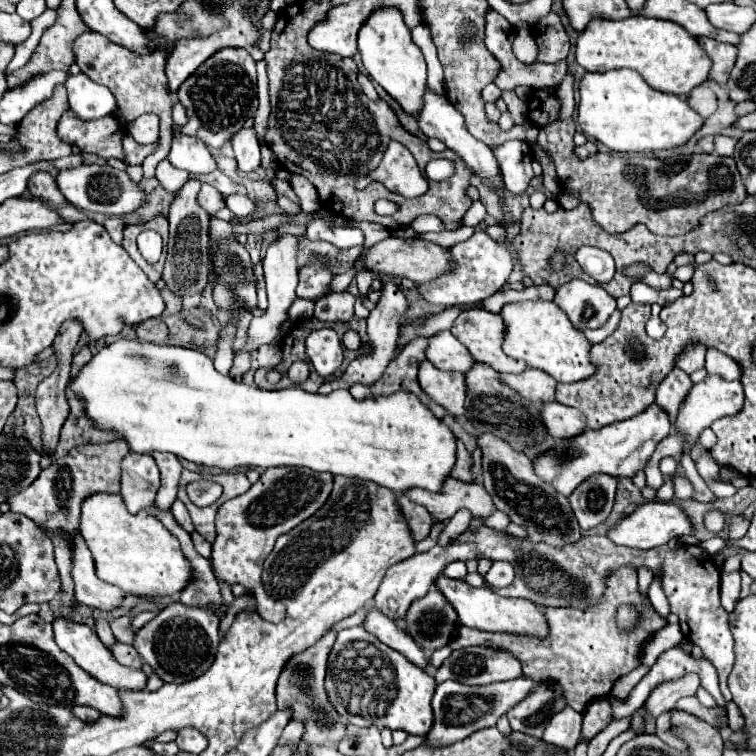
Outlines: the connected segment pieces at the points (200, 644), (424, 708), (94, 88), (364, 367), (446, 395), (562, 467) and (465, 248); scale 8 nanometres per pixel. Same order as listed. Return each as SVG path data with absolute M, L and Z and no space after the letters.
M174 602L158 612L158 616L142 626L134 636L134 648L148 662L164 682L188 682L210 668L218 650L218 622L220 616L212 604L186 608L186 604Z
M362 626L338 632L328 656L326 692L344 722L356 726L378 726L404 730L408 734L428 734L432 728L432 696L436 680L400 652L382 644Z
M86 74L68 76L64 86L68 90L70 110L84 122L98 120L116 108L112 92L106 86L92 82Z
M384 282L380 292L382 292L382 296L376 304L376 308L370 310L370 316L368 316L370 354L364 354L364 356L358 356L356 360L352 360L340 378L324 382L318 390L320 394L330 394L332 390L340 390L340 388L348 390L354 384L374 384L384 374L390 360L396 356L396 340L398 340L398 332L400 332L400 320L402 320L402 314L408 310L408 298L402 294L400 286L394 282Z
M422 360L418 370L418 382L422 390L442 408L446 408L452 416L464 414L464 398L466 398L466 384L462 372L446 372Z
M652 404L642 416L634 416L626 422L608 424L598 430L584 430L566 442L556 444L556 448L550 448L536 458L532 458L534 472L542 476L544 482L552 484L556 492L562 496L570 496L578 484L582 484L588 476L604 472L610 476L634 476L636 472L642 472L656 448L656 444L670 434L670 420L658 408Z
M476 232L466 242L452 246L450 252L456 260L456 268L430 284L418 286L422 298L432 304L464 306L464 308L472 306L474 302L484 300L484 298L492 296L494 292L498 292L502 288L502 284L506 282L508 274L512 272L512 256L506 250L506 244L494 242L486 232Z

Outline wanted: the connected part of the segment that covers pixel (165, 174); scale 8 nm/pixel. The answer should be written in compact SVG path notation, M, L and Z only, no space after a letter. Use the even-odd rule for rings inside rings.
M162 160L156 168L156 178L166 188L166 192L176 194L190 180L190 174L174 168L172 164L168 164L168 160Z

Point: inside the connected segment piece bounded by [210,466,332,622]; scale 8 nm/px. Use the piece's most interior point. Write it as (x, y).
(247, 526)

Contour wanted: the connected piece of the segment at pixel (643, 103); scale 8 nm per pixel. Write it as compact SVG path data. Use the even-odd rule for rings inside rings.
M626 68L586 72L580 80L578 92L578 124L584 134L606 144L614 152L656 152L682 146L704 120L686 104L684 96L654 90L638 72Z

